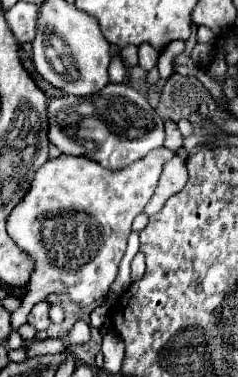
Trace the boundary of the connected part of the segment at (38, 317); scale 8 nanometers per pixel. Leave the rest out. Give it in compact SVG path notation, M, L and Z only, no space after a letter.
M38 302L32 312L28 314L28 324L36 330L46 330L50 326L50 318L48 318L48 310L50 310L50 304L48 302Z

